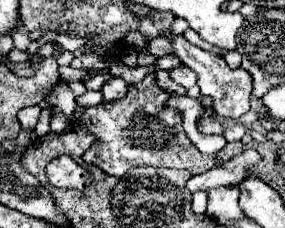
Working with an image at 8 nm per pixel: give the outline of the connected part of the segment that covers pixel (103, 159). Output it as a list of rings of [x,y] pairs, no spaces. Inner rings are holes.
[[[149,73],[141,83],[129,85],[129,91],[125,99],[115,103],[101,103],[97,107],[87,107],[79,123],[87,127],[99,143],[91,145],[83,159],[87,163],[93,163],[101,167],[109,175],[123,175],[125,171],[141,165],[153,165],[153,167],[175,167],[175,169],[187,169],[191,175],[199,175],[203,171],[209,171],[231,157],[239,155],[243,151],[243,143],[227,143],[221,151],[213,155],[203,155],[185,135],[181,129],[181,119],[175,109],[169,109],[165,105],[167,93],[155,83],[155,75]],[[141,113],[141,119],[135,121],[133,117]]]

